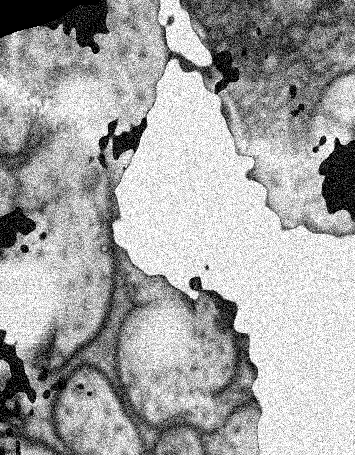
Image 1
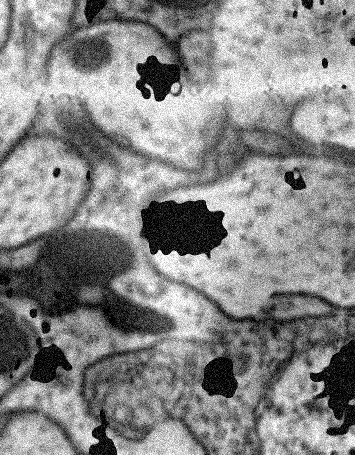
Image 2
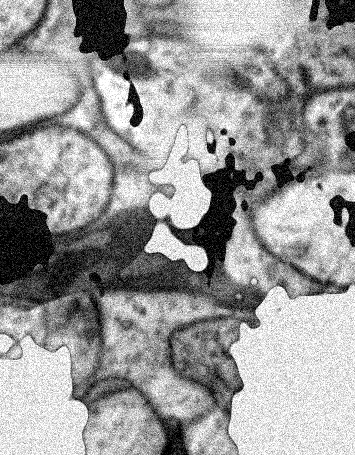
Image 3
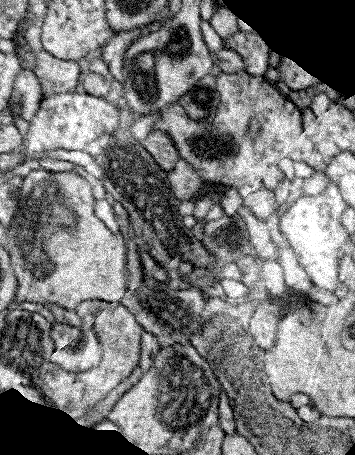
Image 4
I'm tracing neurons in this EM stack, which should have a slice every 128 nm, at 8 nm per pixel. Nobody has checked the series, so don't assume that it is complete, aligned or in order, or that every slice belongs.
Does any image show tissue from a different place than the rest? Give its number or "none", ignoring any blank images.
4

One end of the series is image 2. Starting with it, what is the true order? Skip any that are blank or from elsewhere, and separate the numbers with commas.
2, 3, 1

